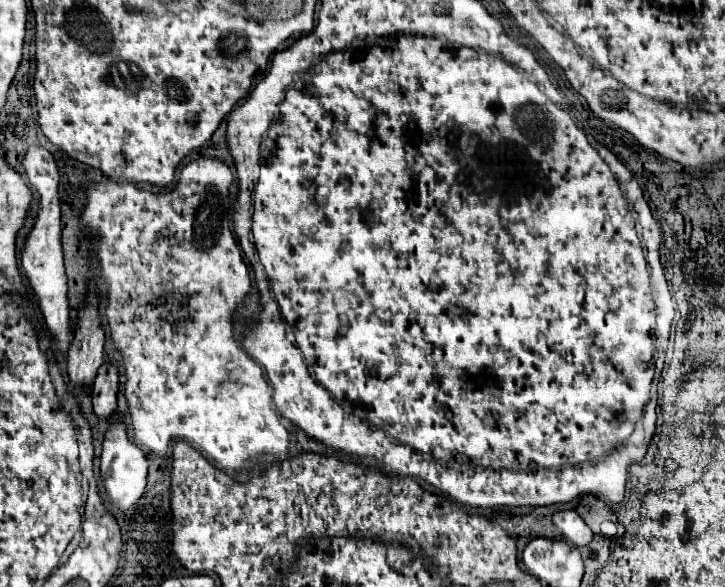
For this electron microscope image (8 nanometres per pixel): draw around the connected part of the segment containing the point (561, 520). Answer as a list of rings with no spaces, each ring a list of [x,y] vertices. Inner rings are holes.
[[[556,511],[554,513],[554,525],[558,531],[576,547],[584,547],[592,541],[592,529],[582,521],[582,517],[576,511]]]

